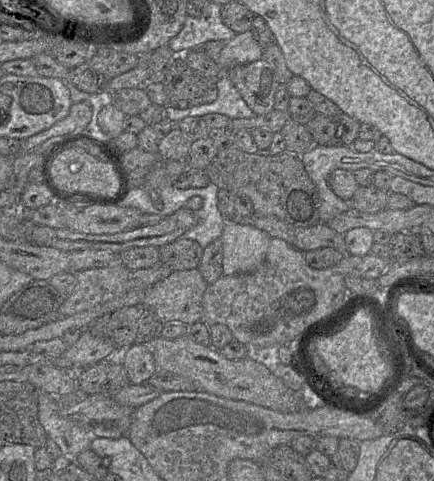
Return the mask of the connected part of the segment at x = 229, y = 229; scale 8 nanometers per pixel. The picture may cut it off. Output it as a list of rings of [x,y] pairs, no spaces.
[[[226,220],[220,239],[223,275],[234,275],[253,272],[262,265],[271,236],[251,225]]]

